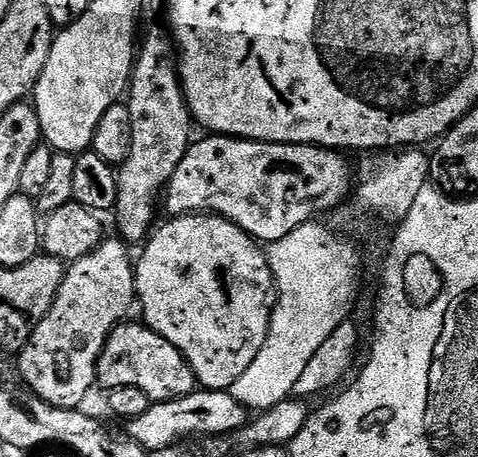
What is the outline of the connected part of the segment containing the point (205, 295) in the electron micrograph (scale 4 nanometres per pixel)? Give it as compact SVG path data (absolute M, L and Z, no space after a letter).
M196 213L193 215L171 217L166 221L168 223L163 228L160 226L148 238L145 246L142 248L142 251L144 250L143 256L140 259L138 256L135 263L135 293L138 306L140 308L143 306L142 322L146 326L153 328L161 337L165 337L165 341L169 341L169 345L173 345L183 354L185 361L189 361L189 365L195 374L196 384L200 388L208 391L230 391L233 381L237 381L237 377L241 377L241 373L245 373L245 369L249 369L249 365L253 365L253 361L257 358L261 345L265 345L265 337L269 333L271 313L275 309L277 292L275 289L275 278L267 260L266 250L256 240L252 239L250 235L246 235L238 225L231 222L230 219L223 218L222 215Z

